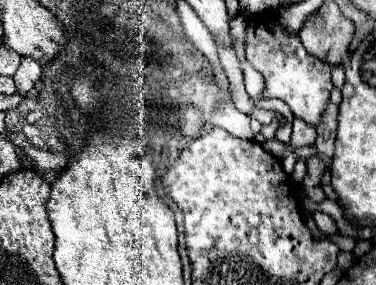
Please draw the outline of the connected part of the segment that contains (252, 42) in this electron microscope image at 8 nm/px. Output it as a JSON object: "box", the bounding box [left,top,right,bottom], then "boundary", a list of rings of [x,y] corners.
{"box":[245,20,333,126],"boundary":[[[249,20],[245,52],[249,64],[263,74],[265,90],[261,98],[283,100],[291,108],[295,118],[301,118],[311,126],[317,126],[321,122],[321,116],[329,102],[329,94],[333,90],[331,68],[325,62],[317,60],[313,54],[309,54],[297,36],[289,36],[275,20],[267,24]]]}

